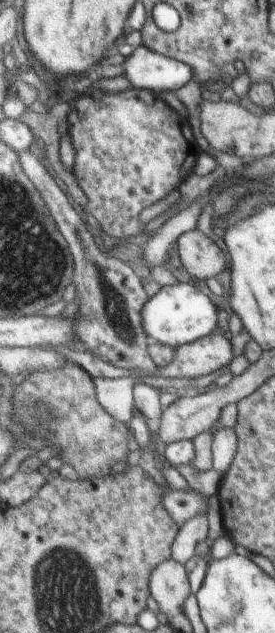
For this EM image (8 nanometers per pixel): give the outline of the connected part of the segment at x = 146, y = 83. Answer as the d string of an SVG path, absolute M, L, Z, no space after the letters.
M142 46L131 51L131 55L121 63L121 69L133 88L155 94L166 89L179 89L191 81L191 73L195 73L189 65L153 53Z

